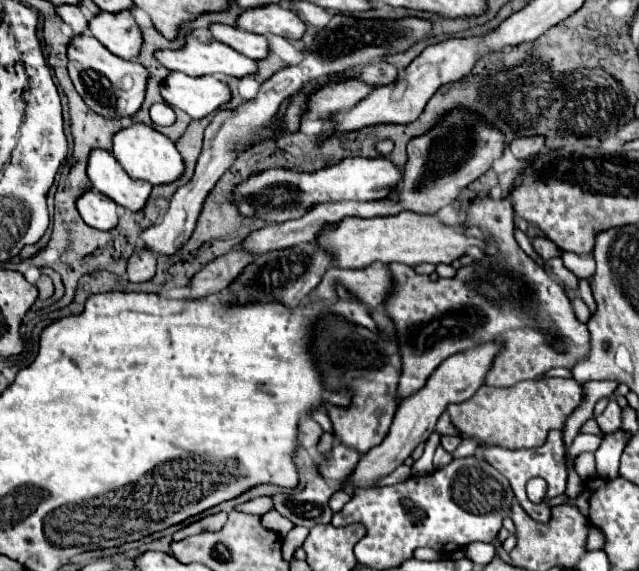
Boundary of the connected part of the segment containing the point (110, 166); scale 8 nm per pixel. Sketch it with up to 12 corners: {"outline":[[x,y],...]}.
{"outline":[[103,149],[91,151],[87,175],[99,193],[135,213],[153,187],[131,179]]}

